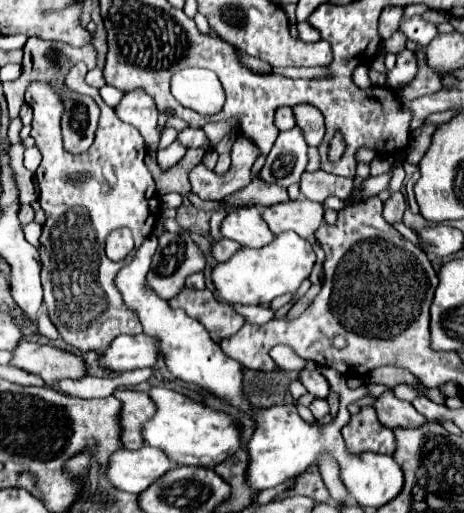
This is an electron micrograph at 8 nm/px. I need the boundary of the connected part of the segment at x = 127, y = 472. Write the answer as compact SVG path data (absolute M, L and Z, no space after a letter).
M145 444L139 450L119 450L111 456L107 478L113 486L125 492L141 494L147 490L157 478L161 478L167 470L177 464L169 460L169 456L161 448L153 448Z

